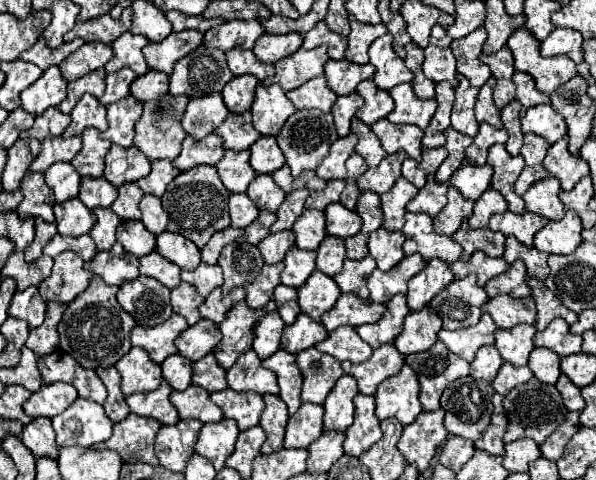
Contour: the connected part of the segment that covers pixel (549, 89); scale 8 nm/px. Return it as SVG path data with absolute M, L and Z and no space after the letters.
M525 28L517 30L509 38L507 48L513 52L515 70L531 74L535 78L535 82L537 82L539 92L543 92L547 96L551 96L569 78L579 74L575 62L565 58L565 56L543 58L539 54L539 42Z

